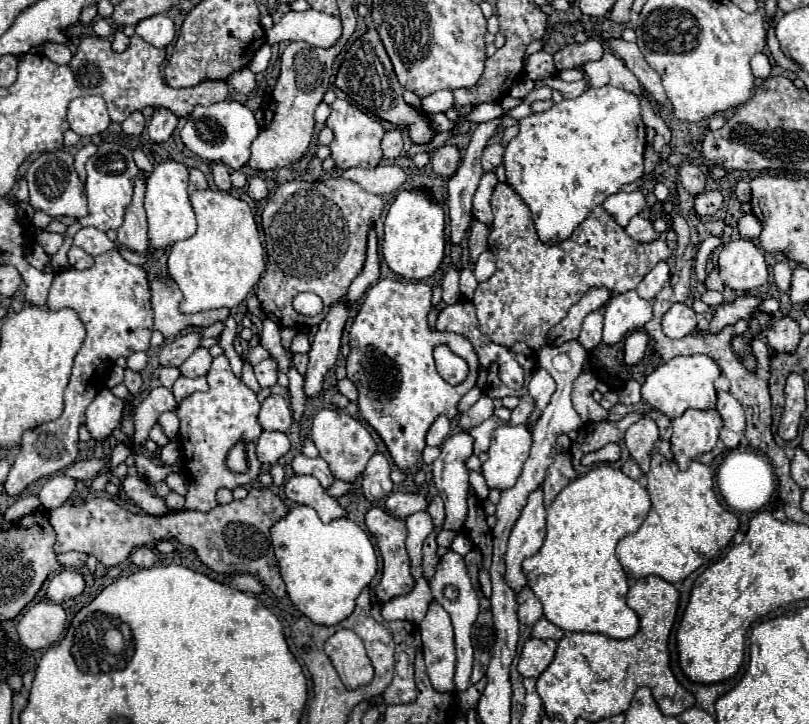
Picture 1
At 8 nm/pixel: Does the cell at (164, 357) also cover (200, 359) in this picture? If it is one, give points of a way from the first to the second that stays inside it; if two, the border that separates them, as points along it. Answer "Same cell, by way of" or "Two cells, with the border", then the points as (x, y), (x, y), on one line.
Two cells, with the border (179, 368), (200, 347)

